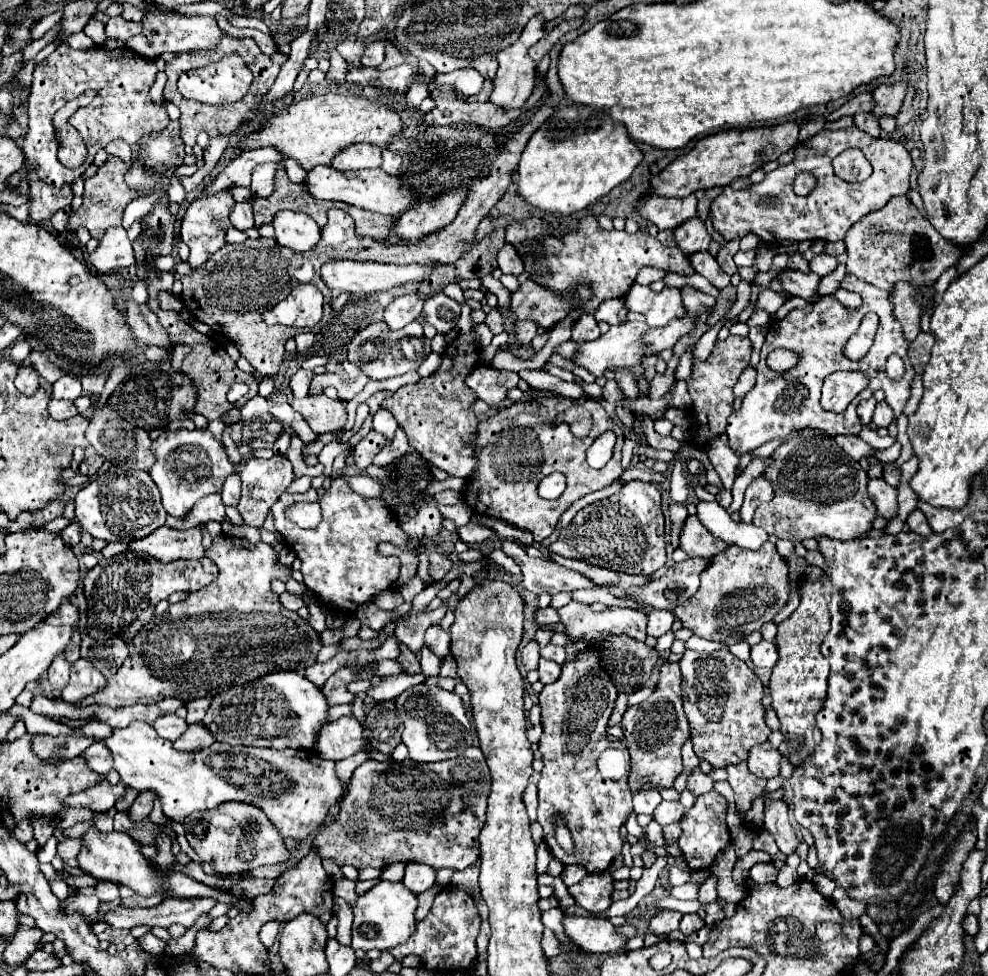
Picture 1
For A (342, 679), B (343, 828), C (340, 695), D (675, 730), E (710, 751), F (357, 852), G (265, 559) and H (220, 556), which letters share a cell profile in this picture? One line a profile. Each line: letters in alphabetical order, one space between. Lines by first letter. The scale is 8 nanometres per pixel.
A C
B F
D
E
G H

